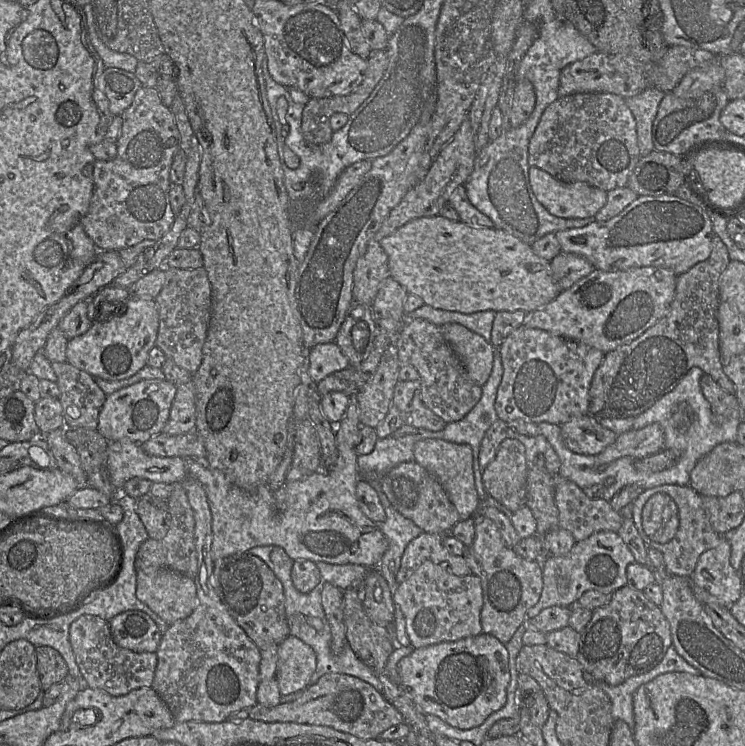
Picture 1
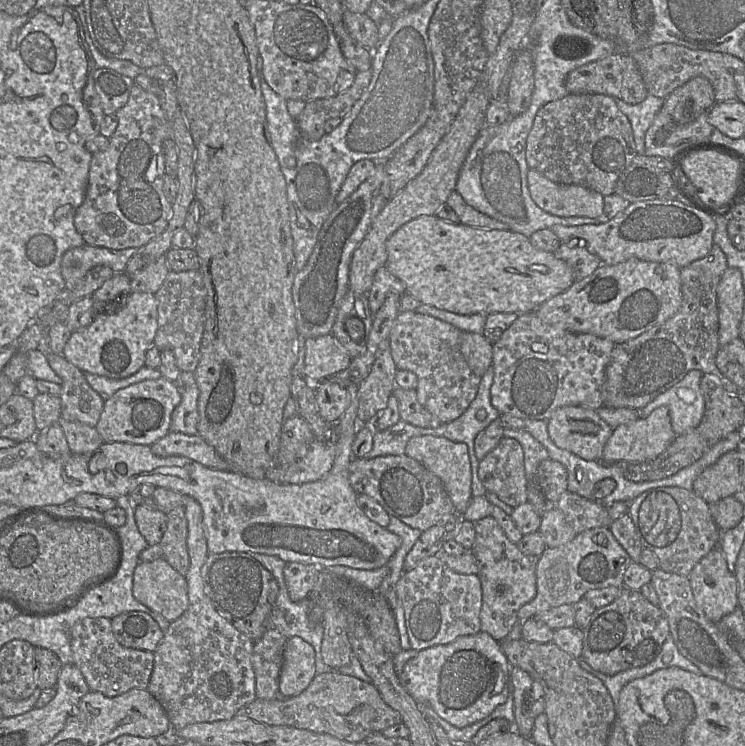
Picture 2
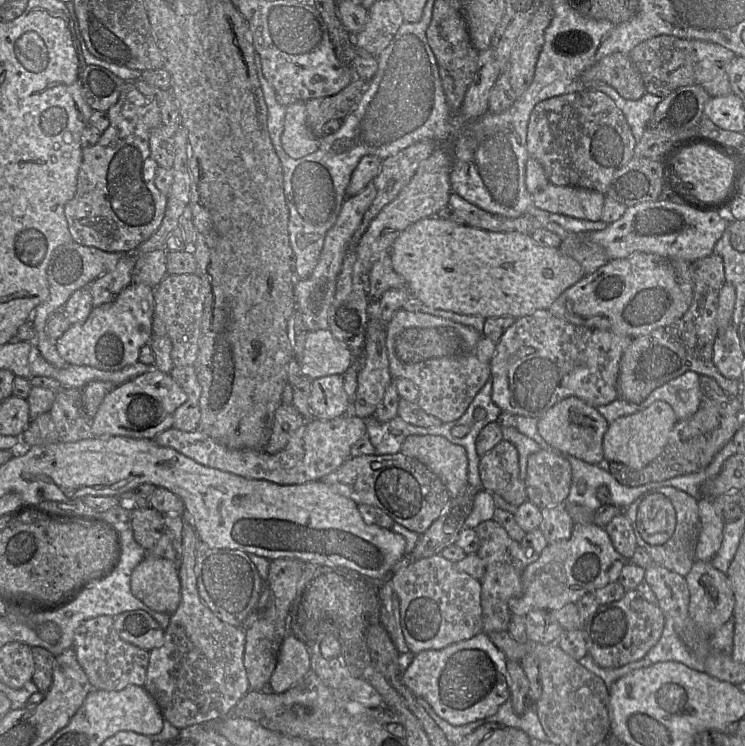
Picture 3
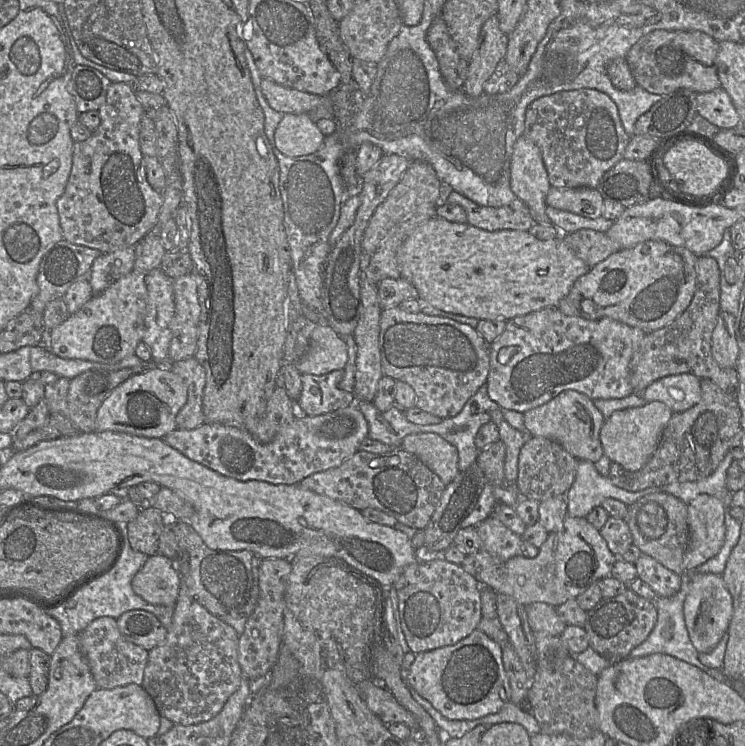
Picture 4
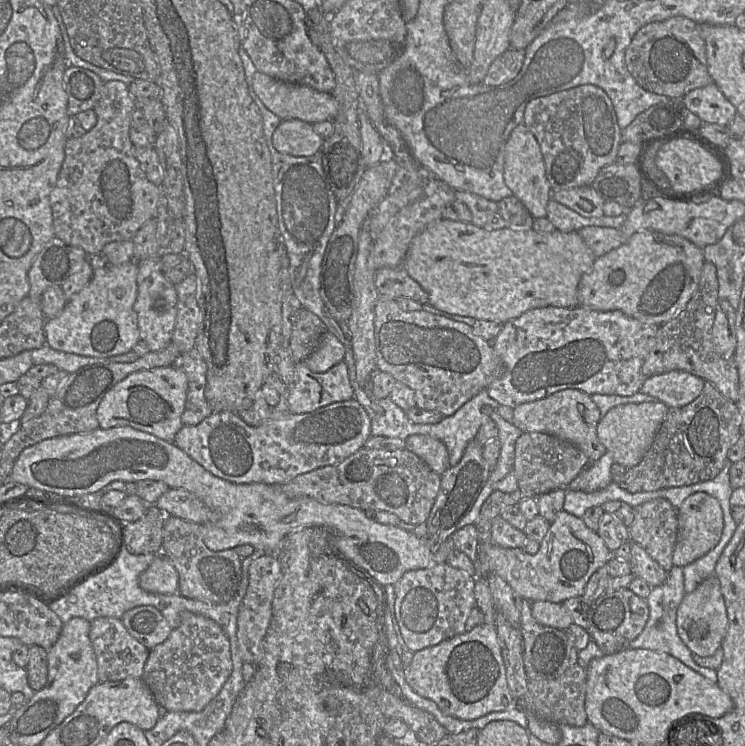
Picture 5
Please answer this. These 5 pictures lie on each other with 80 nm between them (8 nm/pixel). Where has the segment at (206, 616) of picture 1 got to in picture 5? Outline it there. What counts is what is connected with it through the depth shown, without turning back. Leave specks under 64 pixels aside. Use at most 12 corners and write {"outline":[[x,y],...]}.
{"outline":[[184,611],[142,680],[162,710],[201,711],[231,675],[221,626]]}

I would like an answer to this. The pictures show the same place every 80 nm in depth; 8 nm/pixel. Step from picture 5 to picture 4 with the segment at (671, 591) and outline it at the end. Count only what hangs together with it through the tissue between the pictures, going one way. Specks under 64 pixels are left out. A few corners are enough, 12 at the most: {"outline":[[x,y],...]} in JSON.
{"outline":[[689,573],[668,598],[655,598],[658,615],[647,639],[628,658],[666,654],[697,667],[716,680],[689,638],[683,614]]}

